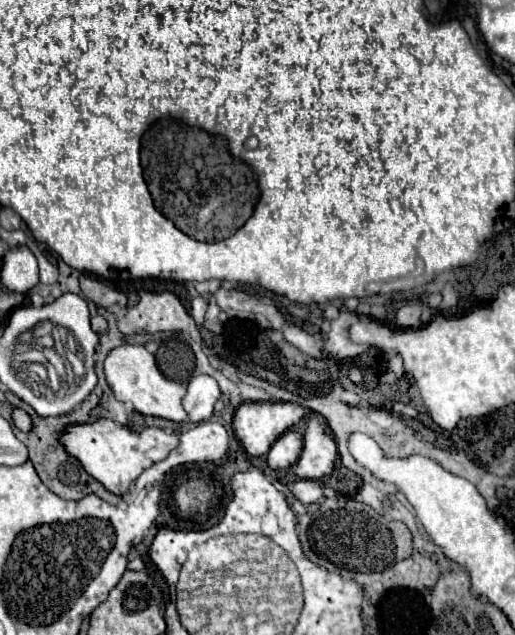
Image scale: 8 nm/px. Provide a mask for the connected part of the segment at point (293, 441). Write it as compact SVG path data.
M293 431L283 433L275 441L275 445L269 449L267 465L271 469L287 469L287 467L291 467L299 459L301 447L303 447L303 441L301 441L301 437L297 433L293 433Z

